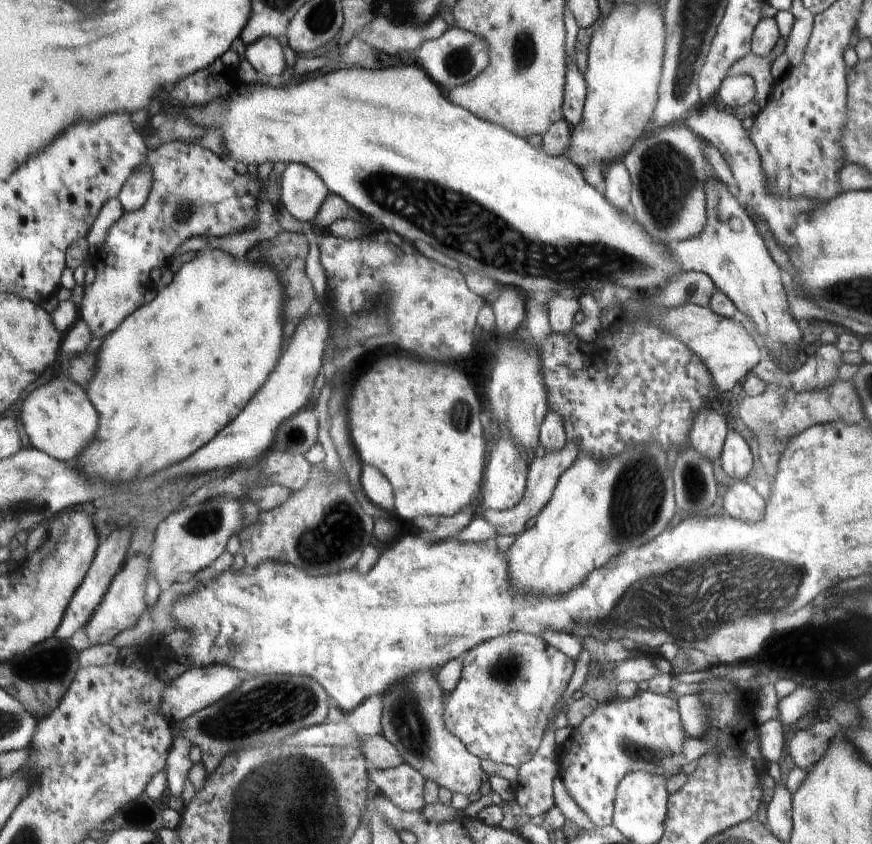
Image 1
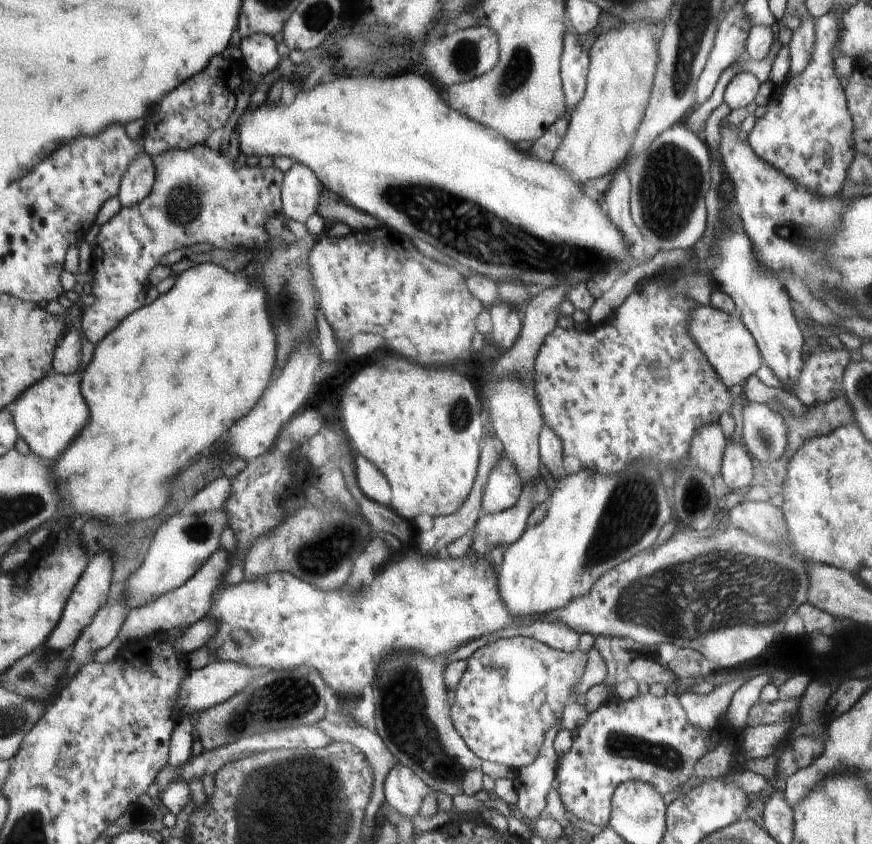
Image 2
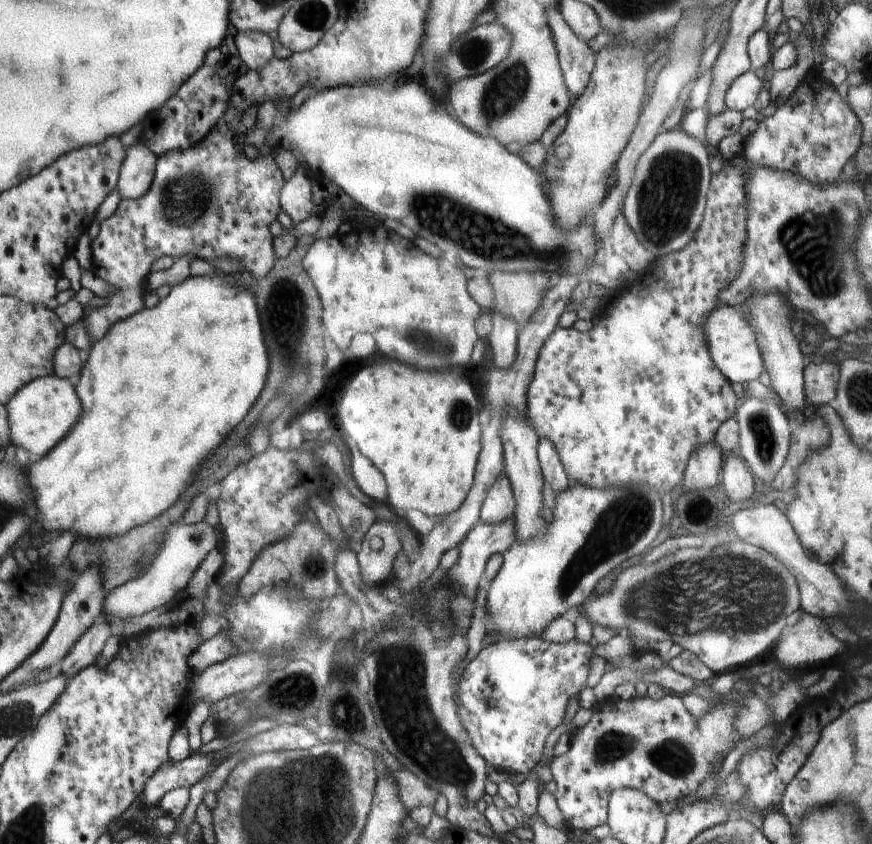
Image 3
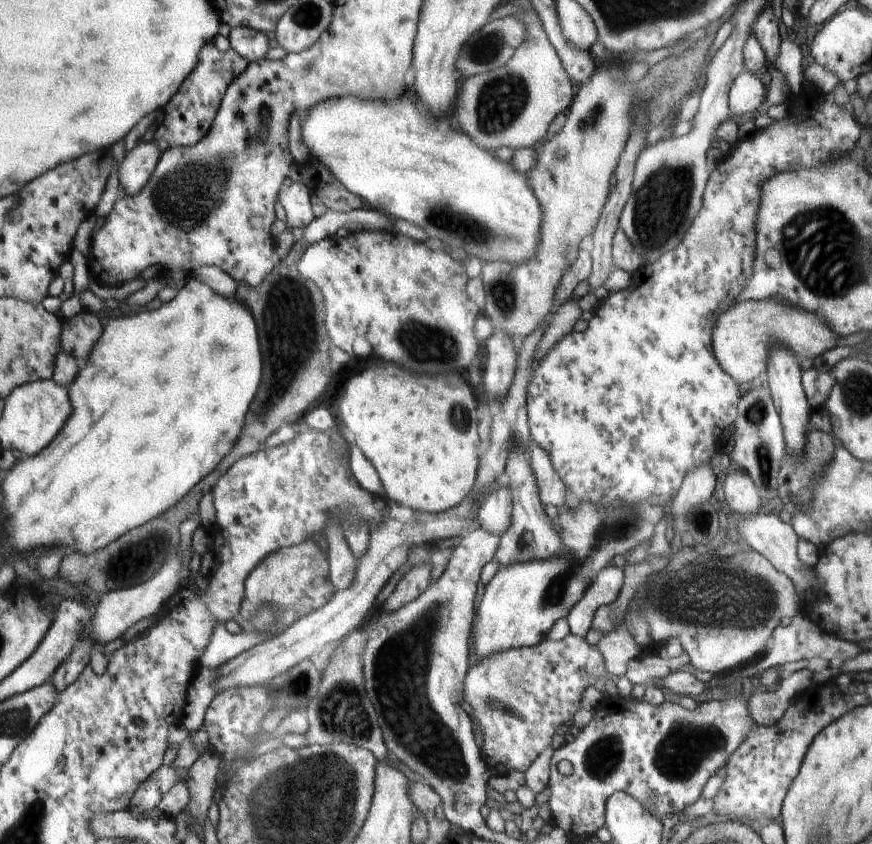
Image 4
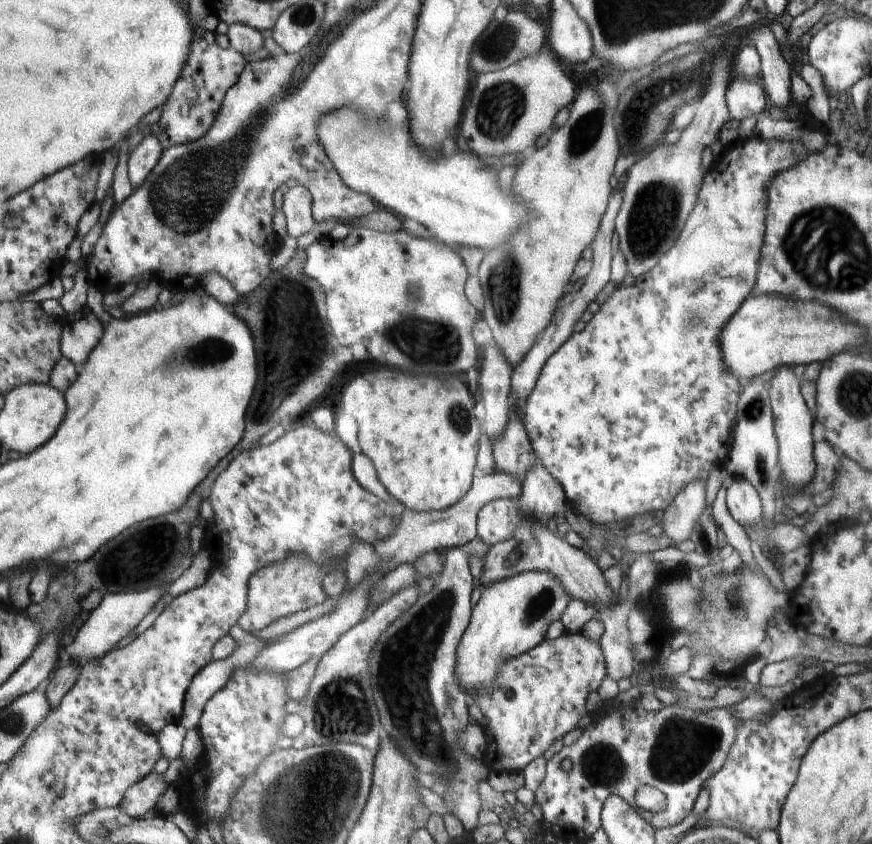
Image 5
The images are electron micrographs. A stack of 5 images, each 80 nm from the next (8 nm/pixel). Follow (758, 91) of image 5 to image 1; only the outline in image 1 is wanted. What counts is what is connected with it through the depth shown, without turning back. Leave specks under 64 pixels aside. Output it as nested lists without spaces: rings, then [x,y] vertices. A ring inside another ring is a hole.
[[[751,76],[726,77],[719,86],[717,100],[734,111],[754,98],[754,81]]]

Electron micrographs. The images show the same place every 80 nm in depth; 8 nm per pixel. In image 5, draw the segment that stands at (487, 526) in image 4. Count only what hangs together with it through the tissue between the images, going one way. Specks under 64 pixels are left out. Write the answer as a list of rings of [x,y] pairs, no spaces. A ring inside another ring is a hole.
[[[496,499],[485,504],[477,516],[477,538],[488,548],[509,541],[515,535],[519,516],[514,510],[514,501]]]

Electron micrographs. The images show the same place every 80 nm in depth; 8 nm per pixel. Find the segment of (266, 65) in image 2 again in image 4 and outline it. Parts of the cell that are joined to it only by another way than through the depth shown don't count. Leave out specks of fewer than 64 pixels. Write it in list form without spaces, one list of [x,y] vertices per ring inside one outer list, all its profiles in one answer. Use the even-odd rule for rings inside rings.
[[[248,27],[232,29],[227,38],[231,48],[245,58],[248,63],[265,57],[270,48],[269,39],[265,33]]]

